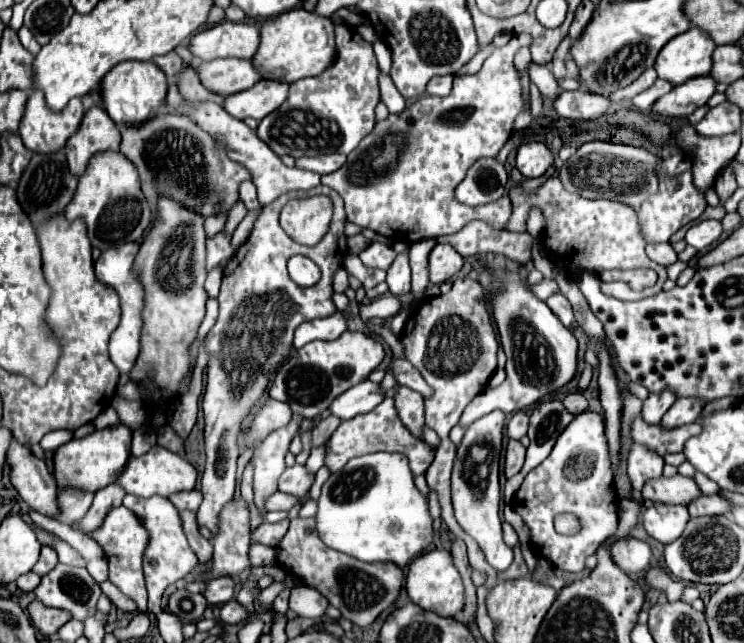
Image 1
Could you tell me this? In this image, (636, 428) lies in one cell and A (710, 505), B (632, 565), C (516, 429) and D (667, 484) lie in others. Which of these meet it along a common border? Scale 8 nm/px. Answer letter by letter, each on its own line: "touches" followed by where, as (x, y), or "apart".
A: apart
B: apart
C: apart
D: apart

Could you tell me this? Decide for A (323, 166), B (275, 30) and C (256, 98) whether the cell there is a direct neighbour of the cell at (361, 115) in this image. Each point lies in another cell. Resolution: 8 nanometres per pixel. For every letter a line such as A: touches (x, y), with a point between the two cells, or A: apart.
A: touches (322, 154)
B: touches (326, 68)
C: touches (278, 106)

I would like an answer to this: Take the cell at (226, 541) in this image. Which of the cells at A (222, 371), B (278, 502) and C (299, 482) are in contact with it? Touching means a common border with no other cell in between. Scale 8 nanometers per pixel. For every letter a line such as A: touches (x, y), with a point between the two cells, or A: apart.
A: touches (221, 519)
B: apart
C: apart

